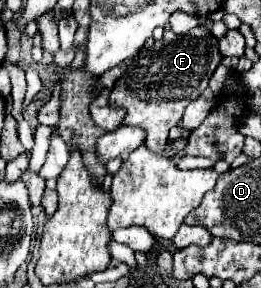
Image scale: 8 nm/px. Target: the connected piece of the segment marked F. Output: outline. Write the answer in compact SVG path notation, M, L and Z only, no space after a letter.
M197 25L185 35L175 35L171 29L167 29L161 41L155 41L153 47L141 49L137 57L133 57L133 61L127 65L127 73L123 73L113 87L109 103L127 111L125 125L137 125L147 131L145 145L151 151L163 151L169 129L179 125L185 107L207 89L209 77L219 63L219 41L213 37L209 27Z

